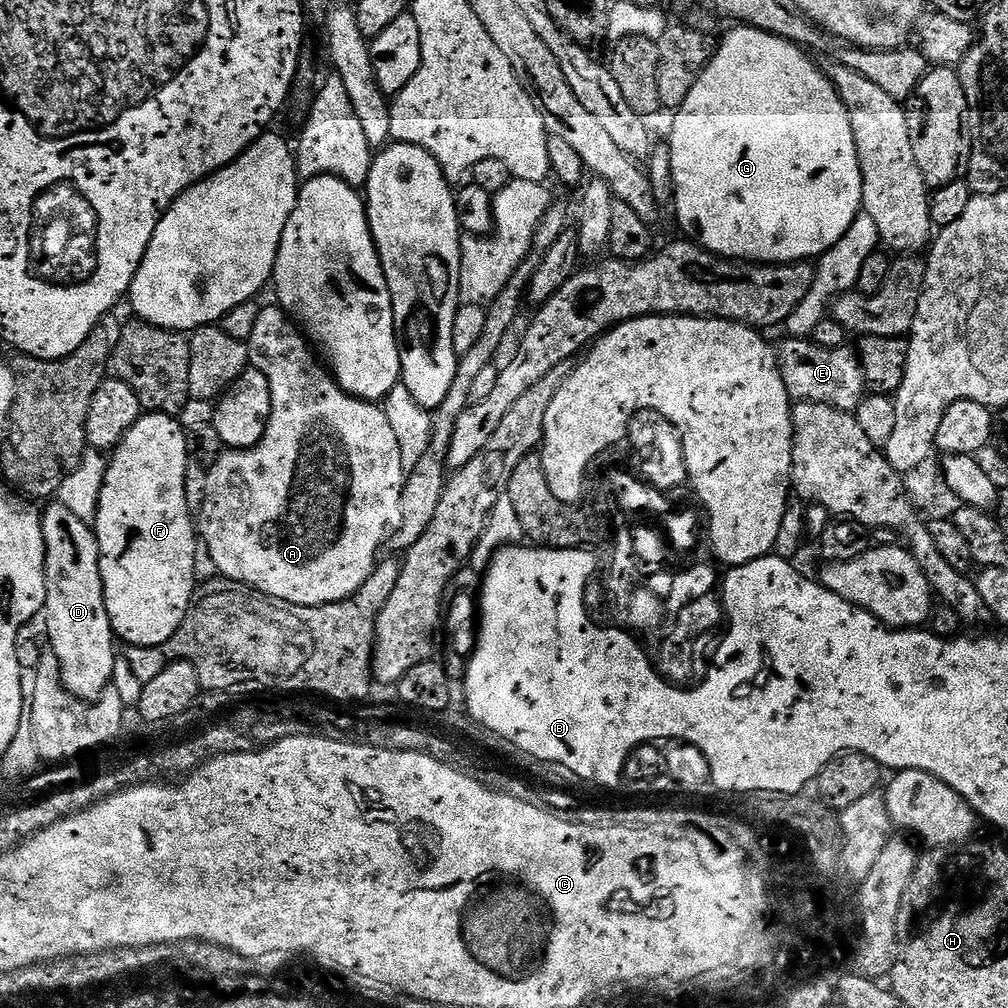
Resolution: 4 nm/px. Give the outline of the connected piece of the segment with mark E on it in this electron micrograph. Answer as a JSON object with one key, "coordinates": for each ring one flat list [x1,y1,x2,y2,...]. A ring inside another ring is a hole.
{"coordinates":[[784,338,775,354,789,397,796,402,834,406,834,410,855,413,866,395,866,385,860,357,850,349,823,348,808,338]]}

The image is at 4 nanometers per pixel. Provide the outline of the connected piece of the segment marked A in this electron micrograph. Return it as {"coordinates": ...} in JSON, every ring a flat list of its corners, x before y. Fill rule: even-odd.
{"coordinates":[[261,307,258,323,254,326,254,334,250,334,246,343,251,367,266,374,266,382,270,382,270,398,272,399,270,422,266,426,266,434,253,448,225,450,221,452,216,463,208,468,206,502,198,514,198,532,202,537,203,547,207,548,210,558,214,558,214,566,221,577,224,575,226,579,236,583,233,585,247,586,277,602,294,604,298,608,317,608,323,604,347,600,355,596,358,589,366,582,366,578,372,573,373,568,376,567,378,563,376,551,385,547,390,529,400,519,399,502,402,500,406,469,402,462,402,454,398,450,398,441,390,428,390,422,387,421,383,407,379,403,360,400,356,396,351,396,349,392,343,392,336,383,335,376,318,359,313,345,305,339,301,329,283,308],[371,444,384,444,384,452,388,455,389,484,362,484,360,482,358,456,362,455]]}

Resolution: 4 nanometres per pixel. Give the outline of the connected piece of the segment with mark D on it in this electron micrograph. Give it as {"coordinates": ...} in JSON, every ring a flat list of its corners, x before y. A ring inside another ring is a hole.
{"coordinates":[[58,502,49,503,48,506,40,517,46,578,42,624,44,628,48,627,47,647,58,658,60,680,66,690,79,700,95,702,113,683,116,660,118,664,117,641,104,601,100,547,93,525,82,522,82,518]]}

